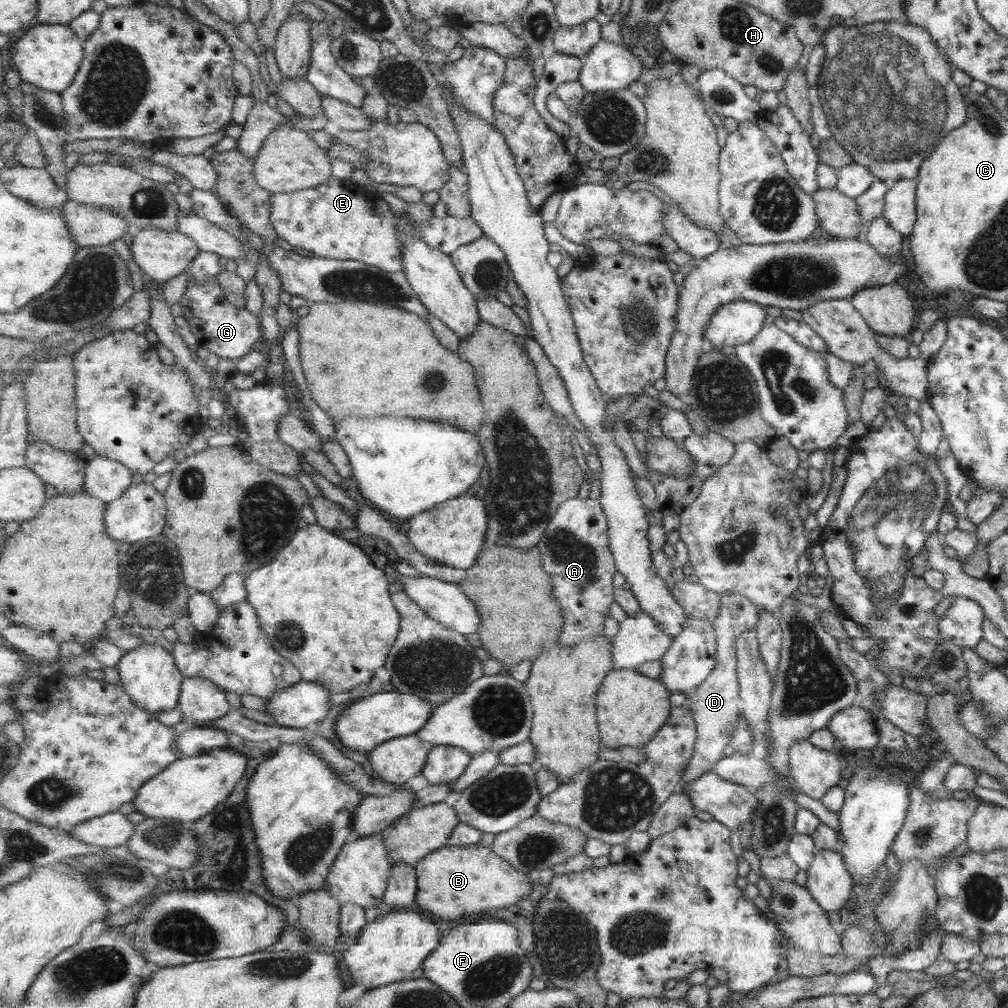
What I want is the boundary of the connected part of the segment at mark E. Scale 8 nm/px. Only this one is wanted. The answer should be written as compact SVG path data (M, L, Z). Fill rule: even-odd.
M332 179L313 188L295 192L272 193L272 225L277 235L292 247L300 247L311 251L313 256L327 257L337 260L360 260L389 272L404 270L404 244L400 232L397 232L398 220L389 208L389 204L381 199L379 193L367 191L365 186L349 179Z

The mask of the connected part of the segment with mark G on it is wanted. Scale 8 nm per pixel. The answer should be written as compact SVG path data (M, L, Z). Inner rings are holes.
M192 276L187 277L187 289L183 293L180 301L180 306L183 310L183 316L192 325L193 334L200 339L200 346L208 348L211 352L217 354L221 358L229 358L233 362L237 362L239 359L244 358L249 354L253 348L253 344L259 341L263 337L263 328L260 325L260 318L258 315L253 314L246 307L239 307L235 304L231 304L221 288L218 277L200 282Z

